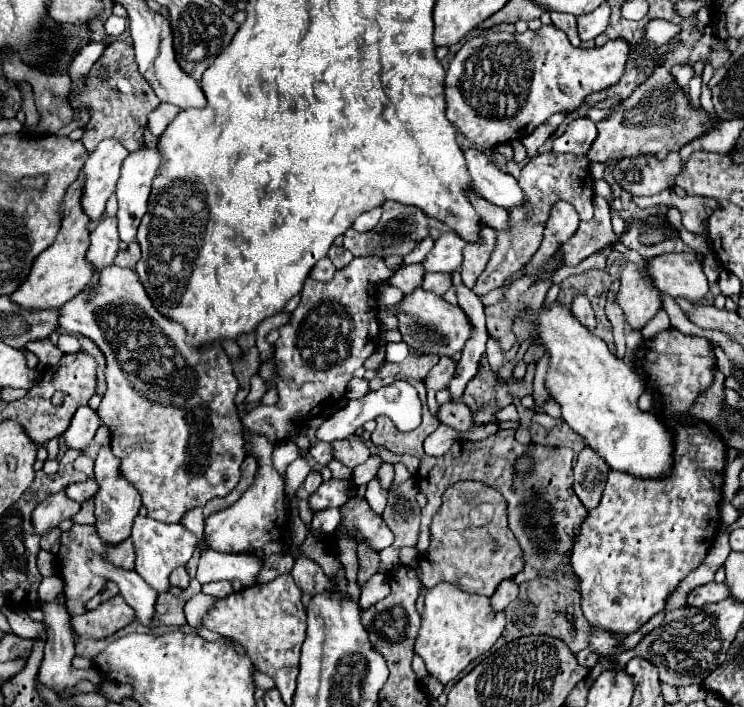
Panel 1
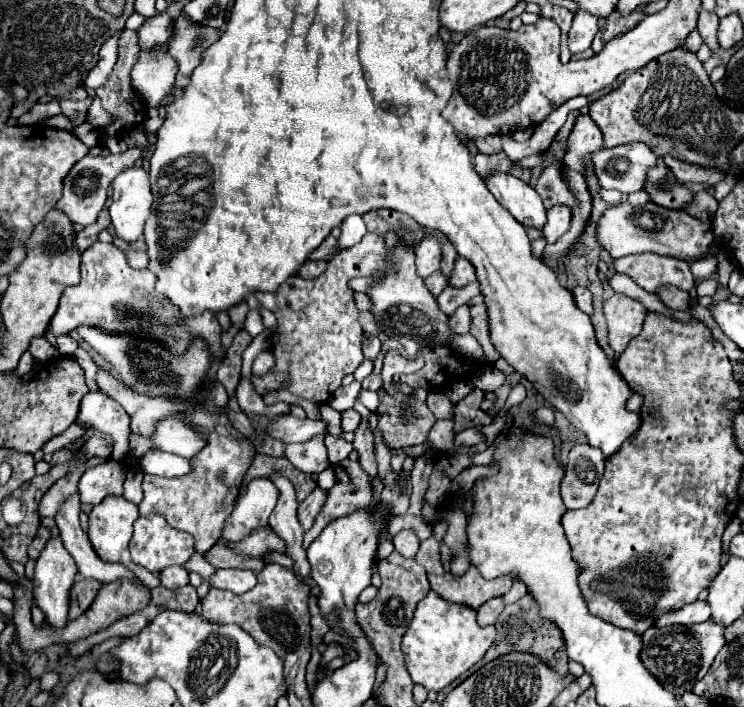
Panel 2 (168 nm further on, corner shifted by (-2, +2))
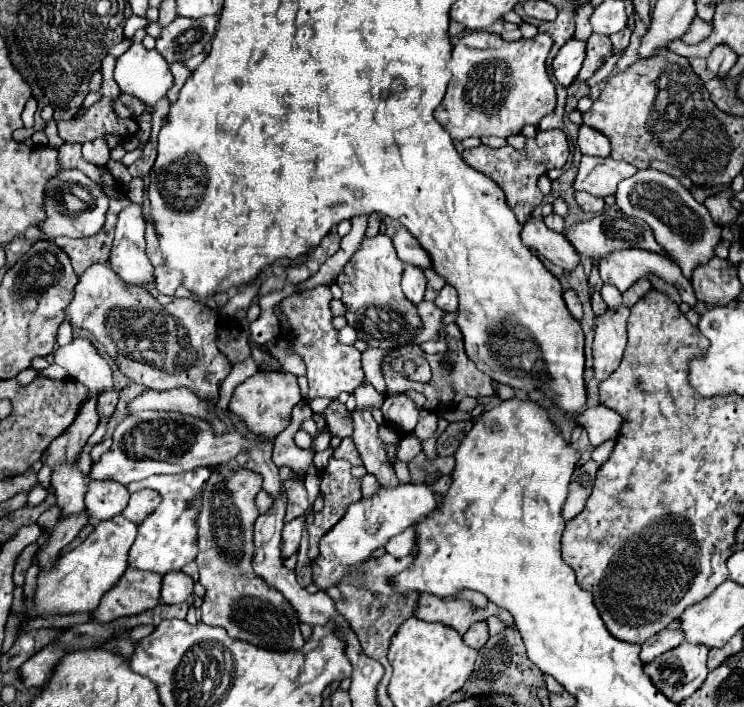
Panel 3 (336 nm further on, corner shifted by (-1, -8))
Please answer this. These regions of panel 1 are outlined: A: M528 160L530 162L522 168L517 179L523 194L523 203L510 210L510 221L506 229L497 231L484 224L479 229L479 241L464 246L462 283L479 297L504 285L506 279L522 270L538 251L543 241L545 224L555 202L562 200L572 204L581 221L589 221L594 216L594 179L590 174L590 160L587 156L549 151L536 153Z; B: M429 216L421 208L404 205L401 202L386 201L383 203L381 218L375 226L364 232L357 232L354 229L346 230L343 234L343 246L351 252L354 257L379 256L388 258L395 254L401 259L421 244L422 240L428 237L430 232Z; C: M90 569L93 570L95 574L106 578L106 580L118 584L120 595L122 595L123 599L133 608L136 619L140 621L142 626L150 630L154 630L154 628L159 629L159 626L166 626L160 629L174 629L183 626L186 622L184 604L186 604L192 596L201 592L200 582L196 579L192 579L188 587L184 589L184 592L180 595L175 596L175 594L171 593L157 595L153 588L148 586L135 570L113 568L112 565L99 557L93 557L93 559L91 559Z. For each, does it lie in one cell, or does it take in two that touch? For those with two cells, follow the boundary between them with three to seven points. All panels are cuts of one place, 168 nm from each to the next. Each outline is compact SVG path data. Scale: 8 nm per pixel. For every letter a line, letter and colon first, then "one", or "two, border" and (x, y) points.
A: two, border (497, 231), (493, 251), (485, 268), (471, 289)
B: one
C: two, border (157, 595), (155, 602), (155, 627)

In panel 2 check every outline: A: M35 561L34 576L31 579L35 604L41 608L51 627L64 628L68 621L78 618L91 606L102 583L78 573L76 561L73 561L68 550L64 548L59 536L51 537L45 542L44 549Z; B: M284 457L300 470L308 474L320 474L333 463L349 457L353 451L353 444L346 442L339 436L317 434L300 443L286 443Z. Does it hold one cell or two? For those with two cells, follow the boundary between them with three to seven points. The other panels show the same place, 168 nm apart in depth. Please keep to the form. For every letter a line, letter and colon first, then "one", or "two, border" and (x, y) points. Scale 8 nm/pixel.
A: two, border (77, 572), (68, 595), (68, 620)
B: two, border (326, 434), (324, 436), (324, 445), (326, 458), (330, 465)

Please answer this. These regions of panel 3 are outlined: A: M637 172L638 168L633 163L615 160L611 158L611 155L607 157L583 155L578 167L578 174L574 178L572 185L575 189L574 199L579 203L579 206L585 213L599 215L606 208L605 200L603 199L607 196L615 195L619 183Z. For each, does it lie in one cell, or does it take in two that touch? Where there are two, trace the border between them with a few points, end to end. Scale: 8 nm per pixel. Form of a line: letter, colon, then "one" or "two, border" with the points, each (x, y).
A: two, border (575, 191), (582, 190), (603, 198)

